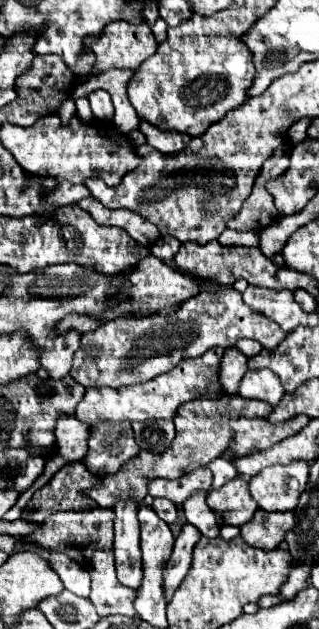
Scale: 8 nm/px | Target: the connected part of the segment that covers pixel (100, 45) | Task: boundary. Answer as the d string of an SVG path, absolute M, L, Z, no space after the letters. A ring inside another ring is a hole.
M146 19L142 23L130 23L130 21L118 21L118 23L110 23L110 27L102 29L102 35L98 35L98 39L86 39L86 47L90 47L90 51L94 51L96 61L94 61L94 71L90 71L90 75L98 75L106 69L132 69L136 71L150 55L154 55L154 51L158 49L158 41L154 39L154 33L150 29L150 25L146 23Z

